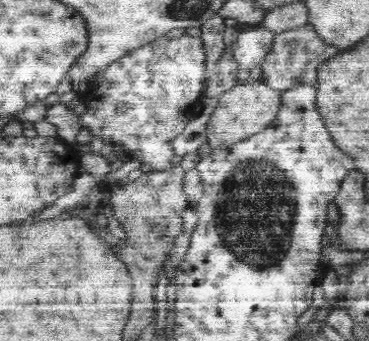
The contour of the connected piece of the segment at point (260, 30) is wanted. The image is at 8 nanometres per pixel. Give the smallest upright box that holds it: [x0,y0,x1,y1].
[234,24,276,70]

